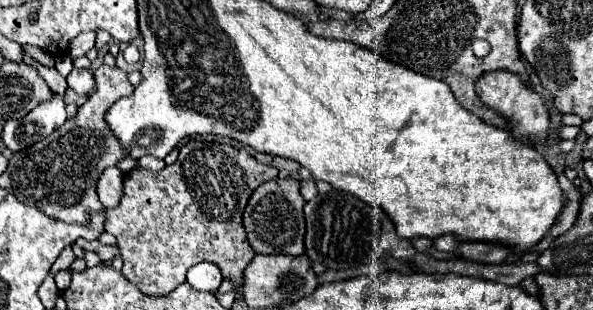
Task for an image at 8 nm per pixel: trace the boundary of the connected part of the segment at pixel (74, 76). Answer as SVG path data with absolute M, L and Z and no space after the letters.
M73 68L67 76L67 84L71 90L75 90L77 94L91 94L91 90L95 88L95 78L93 78L93 72L91 70L79 70L79 68Z

